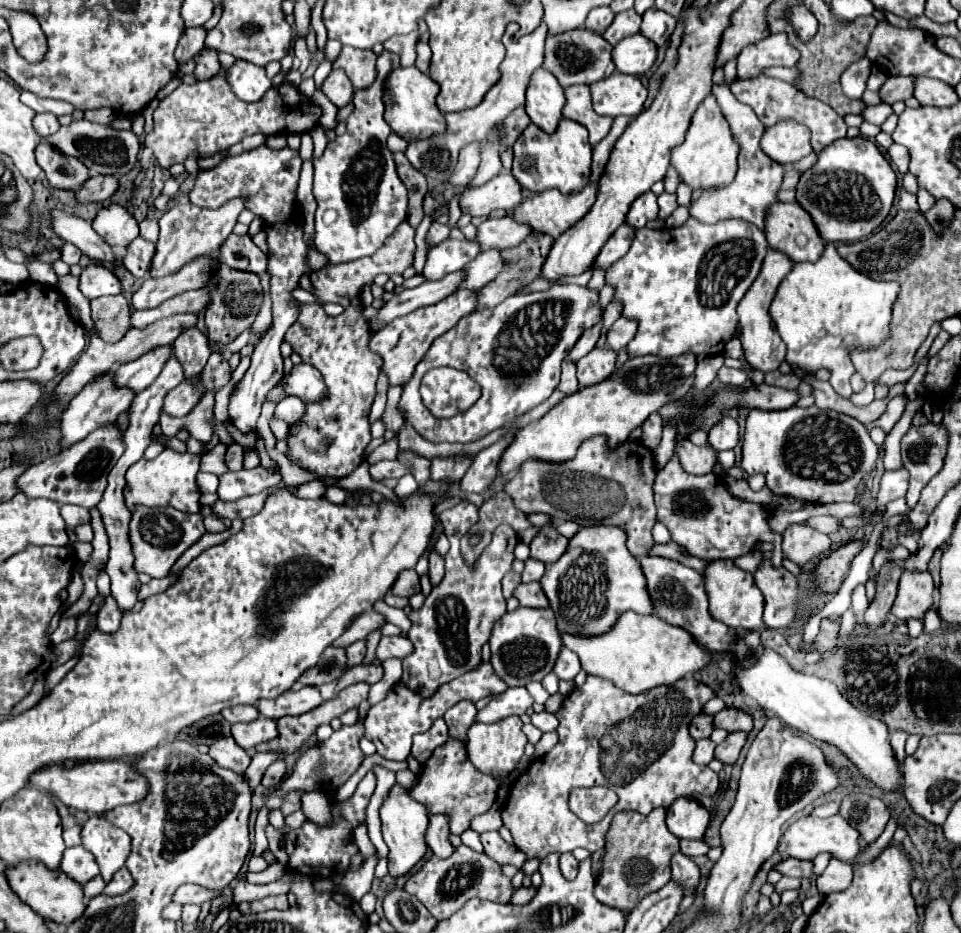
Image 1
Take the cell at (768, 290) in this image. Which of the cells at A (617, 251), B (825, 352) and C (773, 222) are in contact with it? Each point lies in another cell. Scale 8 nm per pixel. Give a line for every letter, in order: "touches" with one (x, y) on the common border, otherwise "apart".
A: apart
B: touches (772, 318)
C: touches (783, 253)

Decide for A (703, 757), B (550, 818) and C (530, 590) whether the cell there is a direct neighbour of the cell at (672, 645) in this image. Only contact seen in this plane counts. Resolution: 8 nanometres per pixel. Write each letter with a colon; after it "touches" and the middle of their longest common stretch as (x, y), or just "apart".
A: apart
B: touches (637, 693)
C: apart

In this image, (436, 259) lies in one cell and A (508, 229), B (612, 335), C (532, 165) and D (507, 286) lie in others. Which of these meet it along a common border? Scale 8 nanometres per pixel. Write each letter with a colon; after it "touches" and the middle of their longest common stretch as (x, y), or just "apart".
A: touches (478, 244)
B: apart
C: apart
D: apart

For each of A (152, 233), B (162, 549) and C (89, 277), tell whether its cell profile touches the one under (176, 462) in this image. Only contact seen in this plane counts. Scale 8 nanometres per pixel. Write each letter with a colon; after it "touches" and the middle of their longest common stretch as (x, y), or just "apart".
A: apart
B: touches (165, 506)
C: apart

